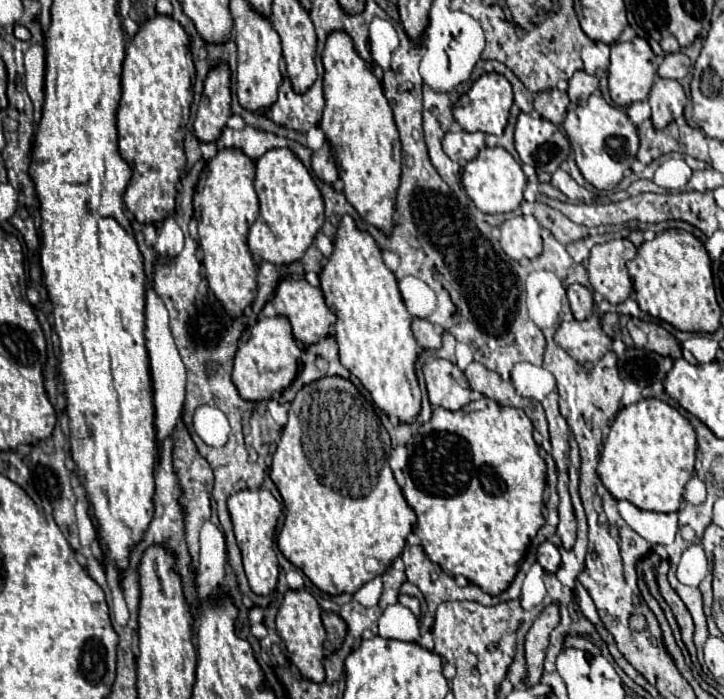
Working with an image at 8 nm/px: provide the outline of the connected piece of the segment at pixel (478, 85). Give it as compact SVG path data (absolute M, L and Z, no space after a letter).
M482 74L474 82L470 92L458 100L458 108L454 108L454 118L466 132L484 132L484 134L502 136L502 132L508 124L510 106L512 106L510 82L502 74Z

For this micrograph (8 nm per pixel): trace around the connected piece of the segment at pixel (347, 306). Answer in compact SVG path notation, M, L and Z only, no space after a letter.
M344 216L334 240L334 252L326 260L320 272L320 288L324 292L326 306L336 314L336 342L338 354L344 368L350 370L352 376L360 380L360 384L370 392L374 406L388 414L396 416L400 422L416 422L420 414L420 388L416 378L416 358L418 346L412 338L410 322L412 316L404 310L404 302L400 302L400 290L396 286L396 276L386 268L382 260L382 252L372 240L368 232L356 228L356 222L350 216Z

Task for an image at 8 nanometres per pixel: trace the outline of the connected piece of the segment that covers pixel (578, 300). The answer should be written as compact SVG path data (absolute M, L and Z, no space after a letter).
M582 284L568 286L568 300L570 300L570 308L576 320L586 320L594 312L592 292Z

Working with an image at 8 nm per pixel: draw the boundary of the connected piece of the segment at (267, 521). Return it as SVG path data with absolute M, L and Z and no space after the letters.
M264 488L260 490L240 490L228 498L228 512L234 524L234 534L236 542L242 550L244 558L244 570L250 582L250 588L254 594L266 596L272 594L278 582L278 558L274 552L274 532L276 532L276 522L282 512L280 502Z

